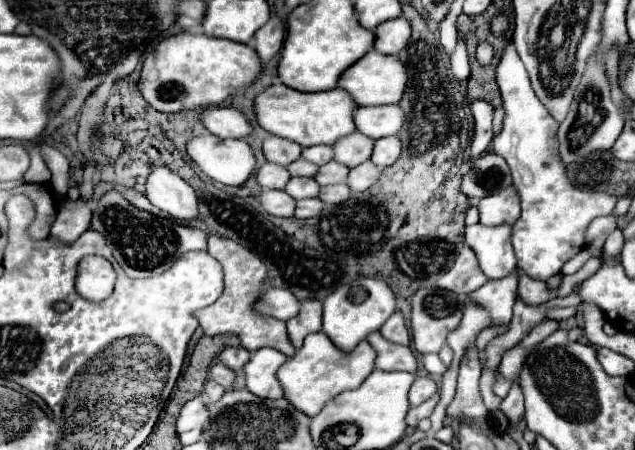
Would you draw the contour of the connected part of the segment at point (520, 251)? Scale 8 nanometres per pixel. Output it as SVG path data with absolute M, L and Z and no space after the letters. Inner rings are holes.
M513 43L505 47L497 65L497 85L503 97L505 125L501 135L493 139L493 151L507 161L513 185L521 197L521 217L515 221L511 235L517 267L533 279L547 281L549 277L561 273L561 267L583 249L587 225L595 217L613 213L617 199L607 197L607 193L577 189L567 179L557 153L559 123L553 121L549 111L533 93L529 75L521 65Z

